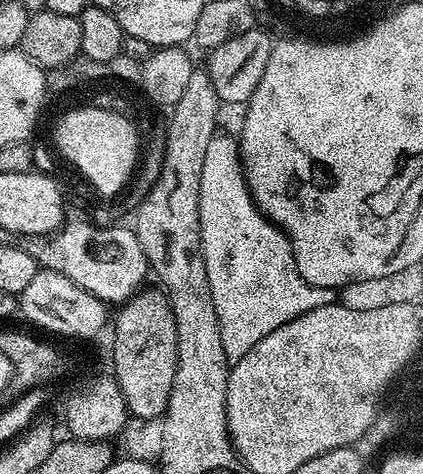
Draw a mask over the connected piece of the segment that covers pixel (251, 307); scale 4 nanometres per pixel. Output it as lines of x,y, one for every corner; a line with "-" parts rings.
218,132
206,147
198,216
206,280
210,280
210,296
214,296
222,348
226,348
229,363
242,360
242,356
246,356
262,336
270,336
274,328
282,328
282,324
290,324
290,320
314,308
330,306
337,301
336,290
311,286
302,280
294,260
292,241
261,214
248,190
240,161
240,144
233,135
231,138

